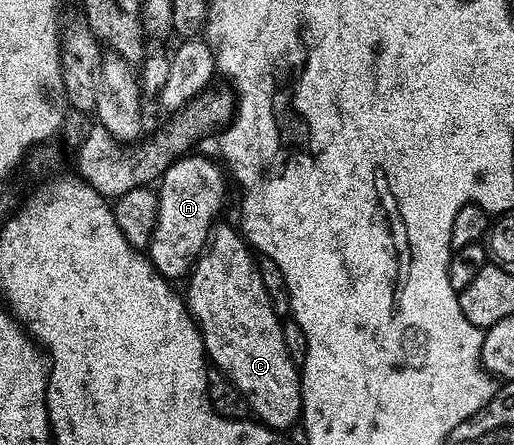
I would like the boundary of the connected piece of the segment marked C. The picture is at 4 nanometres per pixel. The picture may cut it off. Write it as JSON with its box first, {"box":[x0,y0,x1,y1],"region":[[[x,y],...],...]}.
{"box":[183,226,301,429],"region":[[[214,226],[205,250],[197,256],[187,276],[189,288],[183,291],[185,306],[201,329],[208,362],[237,386],[239,393],[243,393],[248,401],[250,412],[260,422],[274,429],[285,429],[281,427],[296,424],[301,418],[301,372],[298,364],[293,363],[287,353],[282,320],[268,299],[258,260],[245,242],[242,232],[236,226],[233,227]]]}

